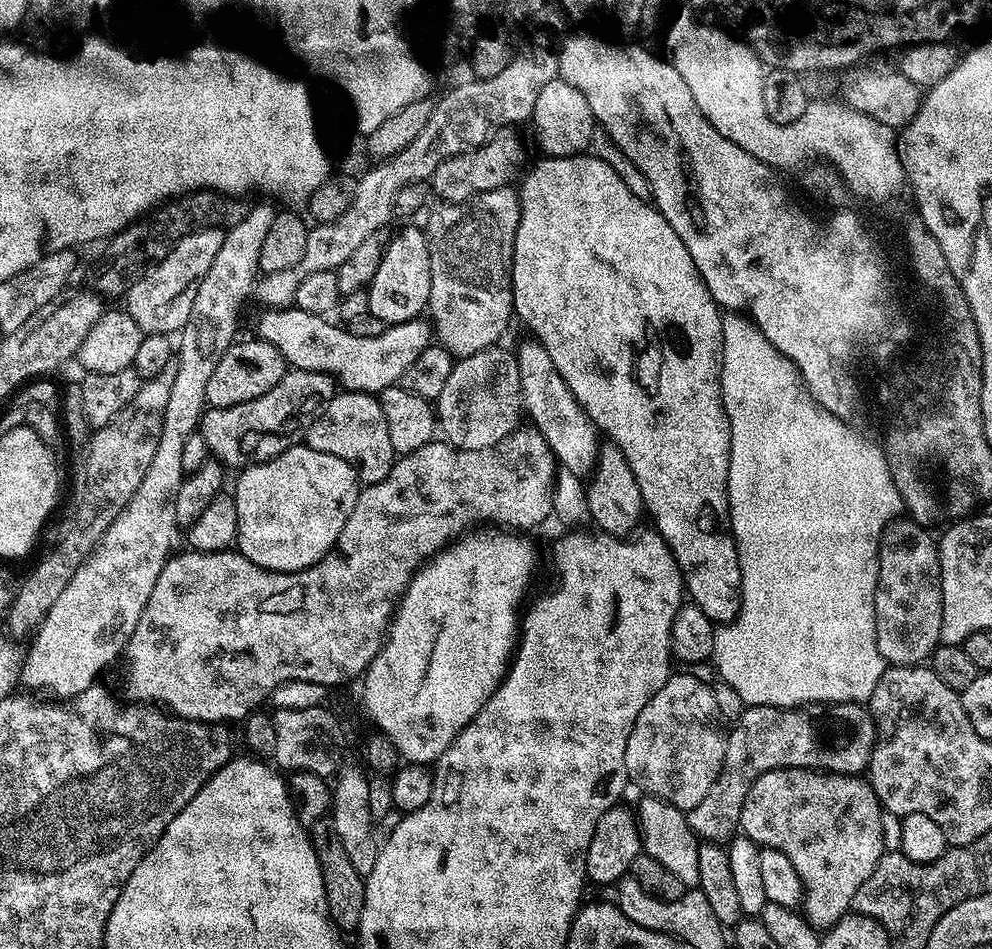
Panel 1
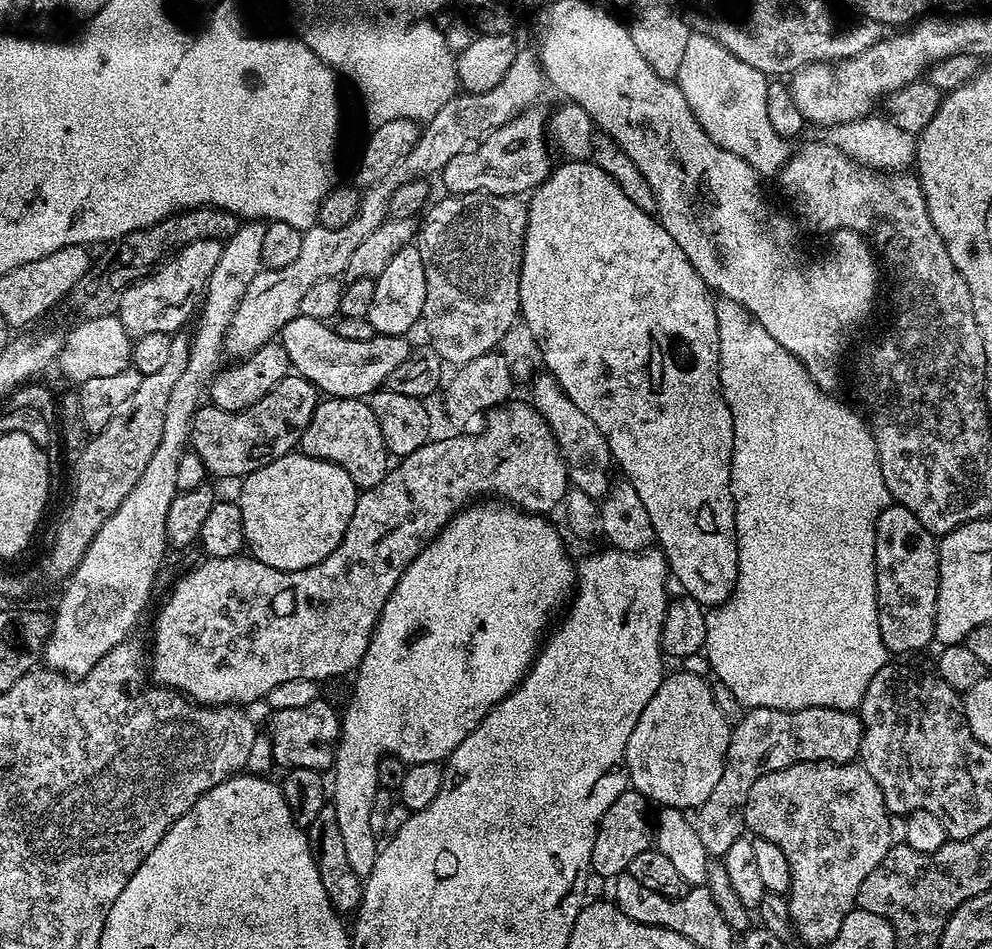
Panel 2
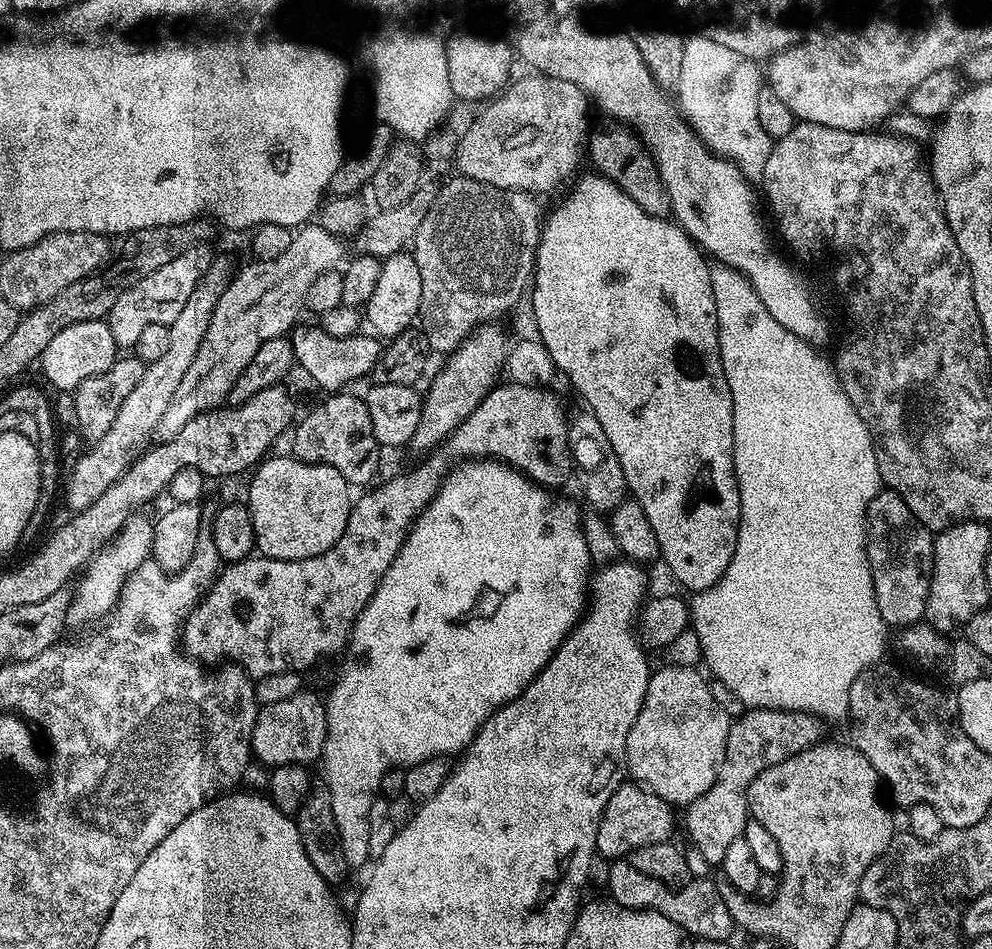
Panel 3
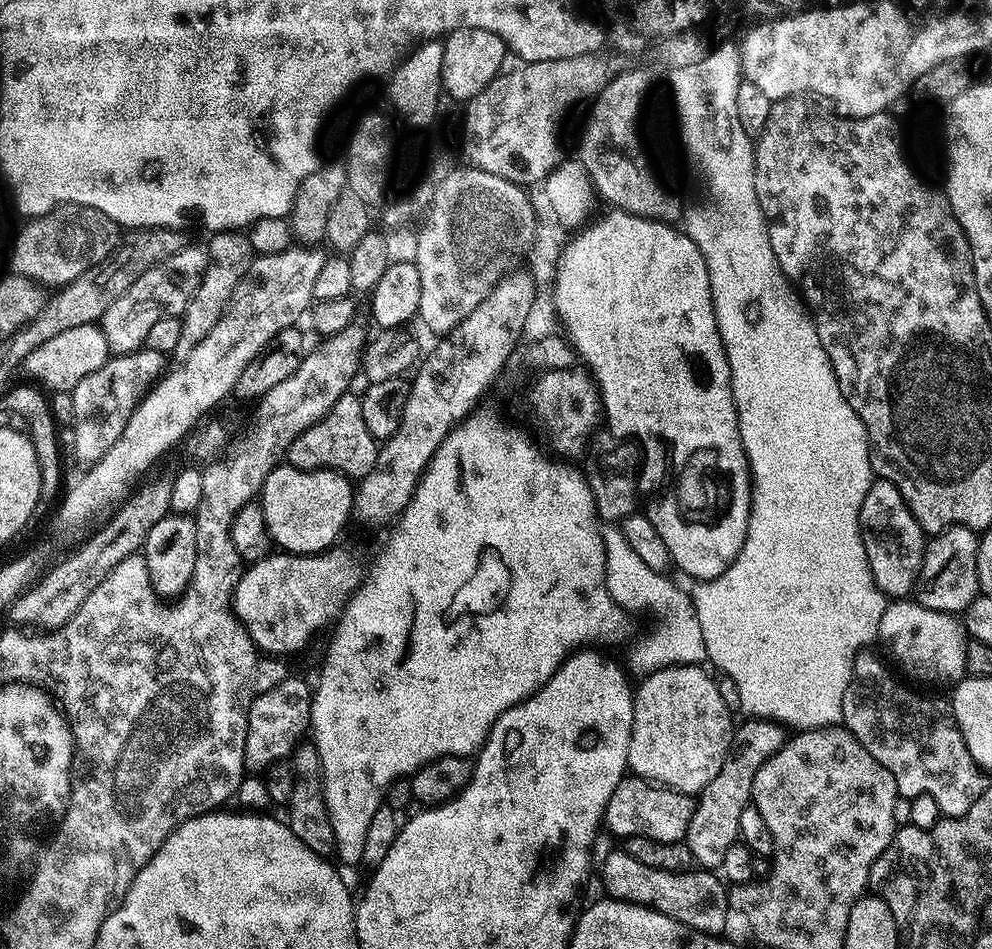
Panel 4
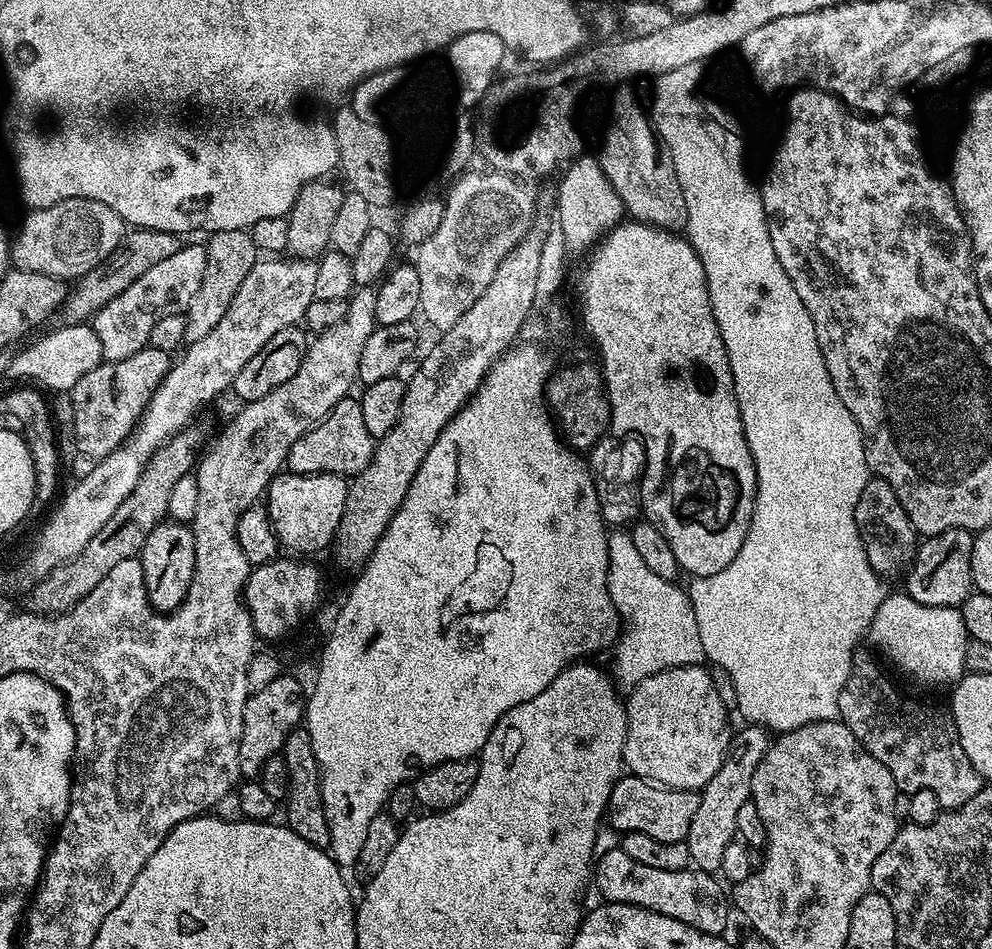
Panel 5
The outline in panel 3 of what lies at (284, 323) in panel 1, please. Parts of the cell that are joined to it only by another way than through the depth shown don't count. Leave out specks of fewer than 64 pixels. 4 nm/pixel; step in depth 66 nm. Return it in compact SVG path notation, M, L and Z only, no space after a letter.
M319 326L308 329L299 328L297 327L290 336L292 349L296 355L296 364L304 367L305 374L322 388L343 389L351 380L360 380L367 372L369 375L381 358L382 344L375 335L357 334L348 336L345 340L339 340L326 334Z

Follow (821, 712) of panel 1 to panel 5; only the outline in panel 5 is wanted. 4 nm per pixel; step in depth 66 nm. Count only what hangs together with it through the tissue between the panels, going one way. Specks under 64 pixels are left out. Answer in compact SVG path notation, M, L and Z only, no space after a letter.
M744 726L741 732L739 729L733 735L722 766L718 766L718 774L714 774L714 778L710 778L710 782L704 785L700 792L698 810L694 813L694 822L690 822L686 841L692 864L699 871L719 873L722 853L726 851L726 846L730 846L732 840L737 839L738 809L742 807L742 802L750 799L754 770L758 770L758 762L762 762L769 747L769 729L759 726Z

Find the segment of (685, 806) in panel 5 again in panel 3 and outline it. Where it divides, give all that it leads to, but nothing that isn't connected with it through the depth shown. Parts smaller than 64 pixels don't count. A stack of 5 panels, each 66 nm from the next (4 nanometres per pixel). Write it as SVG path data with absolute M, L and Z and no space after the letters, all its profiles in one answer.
M625 782L610 794L606 810L598 822L596 850L609 862L627 857L629 852L638 846L650 846L654 842L673 839L672 831L678 828L678 816L675 816L673 805L668 804L658 794L645 790L639 783Z

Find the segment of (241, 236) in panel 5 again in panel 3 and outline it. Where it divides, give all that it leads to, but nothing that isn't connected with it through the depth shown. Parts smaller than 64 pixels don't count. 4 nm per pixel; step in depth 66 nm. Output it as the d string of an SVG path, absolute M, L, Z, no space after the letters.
M213 255L194 294L190 294L190 299L186 306L182 306L178 318L174 318L174 322L168 325L170 347L166 349L166 354L162 354L158 362L145 367L138 386L134 386L134 390L130 390L130 395L126 397L126 402L118 406L118 418L114 418L114 426L110 426L110 430L106 430L106 434L89 447L92 448L89 452L84 452L77 458L76 465L72 468L72 477L69 480L67 477L66 480L68 504L73 513L81 512L98 502L98 498L102 498L102 494L106 494L106 490L110 490L110 486L114 486L124 472L131 468L132 461L149 447L158 422L162 422L162 414L166 414L166 406L170 406L186 370L190 370L190 362L194 362L194 354L198 354L198 346L202 346L202 338L206 338L214 306L218 306L218 298L222 298L222 294L228 289L233 275L231 258Z

